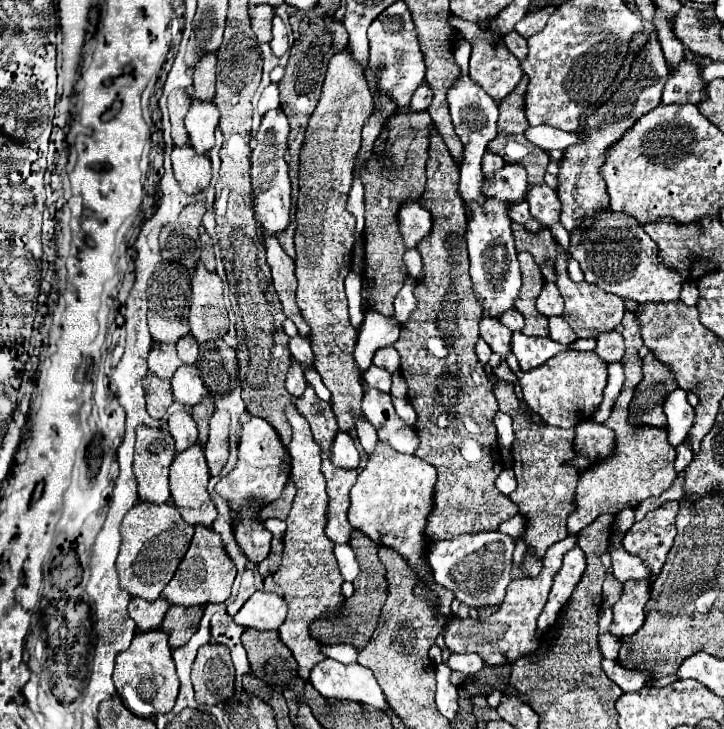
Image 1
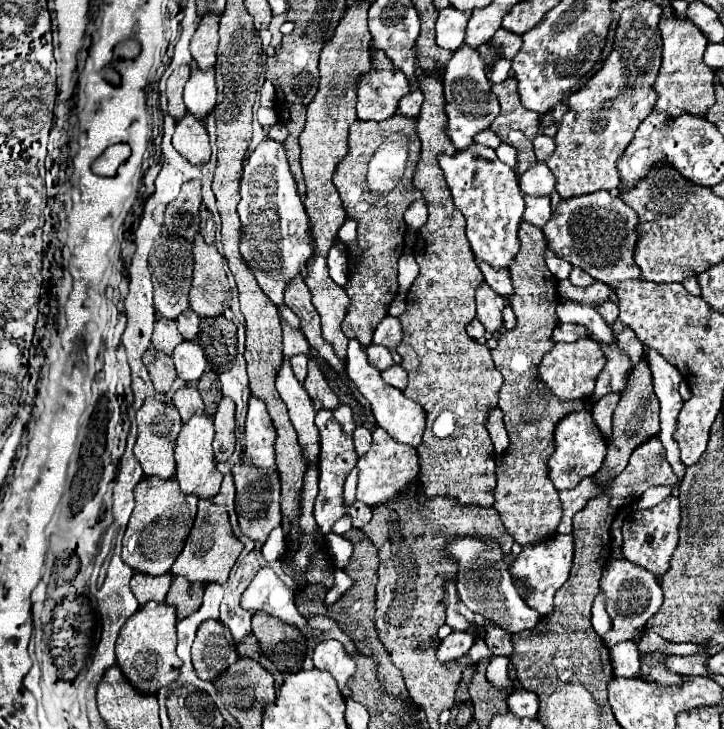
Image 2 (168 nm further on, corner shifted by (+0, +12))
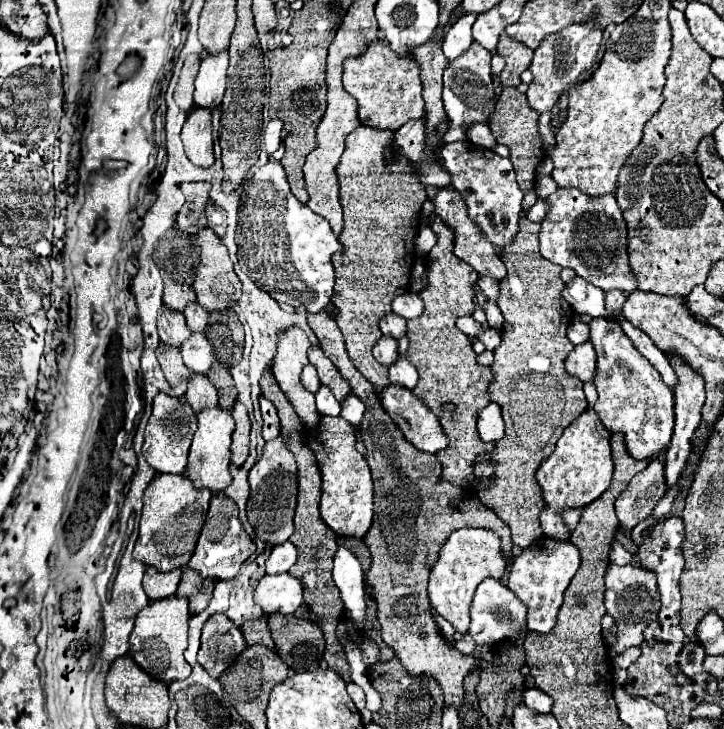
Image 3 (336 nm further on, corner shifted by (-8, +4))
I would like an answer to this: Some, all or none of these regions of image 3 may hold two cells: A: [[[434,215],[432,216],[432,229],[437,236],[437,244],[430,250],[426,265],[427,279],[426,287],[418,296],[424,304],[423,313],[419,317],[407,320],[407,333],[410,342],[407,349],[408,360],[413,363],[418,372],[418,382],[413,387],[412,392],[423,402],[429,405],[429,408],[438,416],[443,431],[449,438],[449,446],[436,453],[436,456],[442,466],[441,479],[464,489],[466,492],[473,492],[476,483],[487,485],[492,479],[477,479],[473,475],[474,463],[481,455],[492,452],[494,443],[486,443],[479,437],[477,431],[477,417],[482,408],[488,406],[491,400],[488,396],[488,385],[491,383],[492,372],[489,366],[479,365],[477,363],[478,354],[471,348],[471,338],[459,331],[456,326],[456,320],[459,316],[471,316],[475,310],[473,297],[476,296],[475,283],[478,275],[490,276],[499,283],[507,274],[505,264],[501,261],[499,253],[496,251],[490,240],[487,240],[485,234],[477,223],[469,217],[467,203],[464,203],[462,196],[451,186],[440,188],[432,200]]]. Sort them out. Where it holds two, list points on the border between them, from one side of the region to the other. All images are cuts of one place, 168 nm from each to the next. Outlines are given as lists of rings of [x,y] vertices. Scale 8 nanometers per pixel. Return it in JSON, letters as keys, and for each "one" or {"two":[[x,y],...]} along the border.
{"A":{"two":[[433,215],[436,215],[452,232],[452,251],[468,263],[478,274]]}}

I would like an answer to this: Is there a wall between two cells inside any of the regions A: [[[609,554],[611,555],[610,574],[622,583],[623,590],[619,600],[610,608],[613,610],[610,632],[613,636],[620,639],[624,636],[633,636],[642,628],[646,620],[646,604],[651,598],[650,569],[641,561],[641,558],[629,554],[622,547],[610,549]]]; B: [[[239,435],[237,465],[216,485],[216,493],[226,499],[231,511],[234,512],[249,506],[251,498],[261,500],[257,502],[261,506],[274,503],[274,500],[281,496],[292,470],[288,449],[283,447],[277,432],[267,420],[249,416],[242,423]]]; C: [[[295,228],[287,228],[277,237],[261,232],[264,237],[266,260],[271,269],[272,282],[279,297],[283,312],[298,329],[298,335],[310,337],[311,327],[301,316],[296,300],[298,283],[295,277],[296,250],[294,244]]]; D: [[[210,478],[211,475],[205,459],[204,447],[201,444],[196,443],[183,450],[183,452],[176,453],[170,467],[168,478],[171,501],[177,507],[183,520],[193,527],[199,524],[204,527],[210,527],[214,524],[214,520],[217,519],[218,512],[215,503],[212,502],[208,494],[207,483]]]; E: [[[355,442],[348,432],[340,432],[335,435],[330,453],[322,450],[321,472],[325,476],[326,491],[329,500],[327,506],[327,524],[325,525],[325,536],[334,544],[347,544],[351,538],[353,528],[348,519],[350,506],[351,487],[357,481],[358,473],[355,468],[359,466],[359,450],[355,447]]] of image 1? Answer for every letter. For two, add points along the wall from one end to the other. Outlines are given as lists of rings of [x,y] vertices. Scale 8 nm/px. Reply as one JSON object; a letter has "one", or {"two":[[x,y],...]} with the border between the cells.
{"A":{"two":[[650,580],[630,578],[622,583]]},"B":"one","C":{"two":[[277,237],[280,247],[294,260]]},"D":"one","E":{"two":[[330,453],[329,459],[336,466],[352,467],[354,469]]}}

